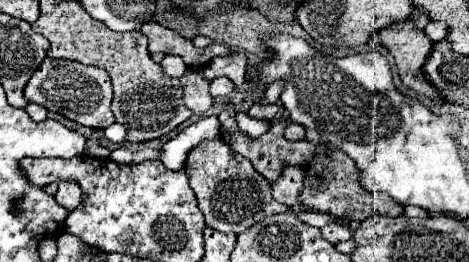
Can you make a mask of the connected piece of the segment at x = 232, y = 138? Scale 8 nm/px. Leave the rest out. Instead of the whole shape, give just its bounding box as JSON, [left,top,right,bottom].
[219,108,315,182]

